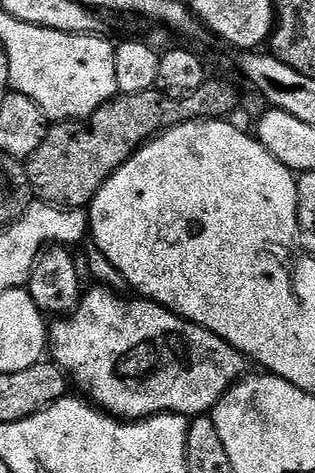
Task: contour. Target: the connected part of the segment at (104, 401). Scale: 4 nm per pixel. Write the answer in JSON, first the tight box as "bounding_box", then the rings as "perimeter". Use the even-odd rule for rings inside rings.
{"bounding_box":[50,287,250,421],"perimeter":[[[96,287],[93,291],[85,290],[80,297],[80,303],[72,310],[71,315],[60,317],[51,324],[50,327],[50,359],[56,363],[68,376],[71,386],[76,387],[81,396],[87,397],[99,410],[121,420],[135,421],[137,419],[149,419],[151,415],[186,415],[195,417],[198,415],[208,415],[215,408],[217,401],[226,392],[239,383],[241,379],[249,374],[250,360],[243,355],[234,345],[230,345],[222,337],[210,333],[204,327],[199,327],[197,323],[192,323],[189,319],[184,319],[181,315],[176,315],[170,309],[158,305],[153,299],[143,297],[131,297],[123,299],[120,295],[115,295],[112,291],[107,291],[104,287]]]}

